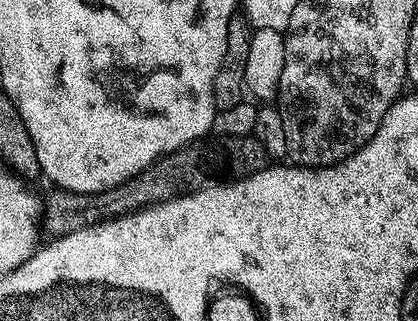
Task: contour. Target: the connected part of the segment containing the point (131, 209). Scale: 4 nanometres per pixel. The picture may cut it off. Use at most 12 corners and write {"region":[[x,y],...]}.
{"region":[[212,137],[163,155],[130,181],[83,195],[53,190],[49,236],[109,223],[201,191],[212,163],[263,171],[255,137]]}

